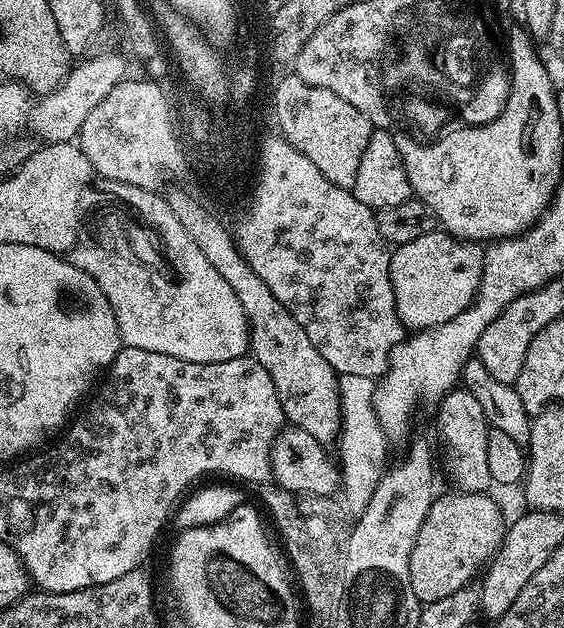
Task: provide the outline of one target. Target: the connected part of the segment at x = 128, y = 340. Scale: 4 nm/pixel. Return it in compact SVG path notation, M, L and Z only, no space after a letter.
M105 179L102 180L101 186L103 186L103 195L107 197L110 197L114 191L121 191L121 202L118 204L121 210L137 211L145 221L149 221L149 223L155 227L155 231L149 229L149 233L155 233L155 293L149 291L143 299L139 297L137 279L129 279L129 263L127 263L123 257L113 257L111 253L107 253L105 249L101 249L101 247L97 245L97 240L94 238L90 241L80 241L76 243L69 252L71 264L77 269L89 273L89 277L93 277L93 281L97 281L101 293L105 293L109 305L117 317L117 329L119 330L120 340L128 347L149 349L149 353L165 353L169 357L177 357L181 361L193 361L194 363L220 363L221 361L233 361L234 359L244 358L249 351L249 328L247 318L245 317L245 309L241 309L241 301L237 301L237 293L233 293L233 289L229 289L229 281L225 281L225 277L221 277L221 273L217 273L217 269L213 269L213 265L209 265L209 257L205 257L205 253L201 253L201 249L197 249L197 241L193 241L193 237L189 237L189 233L185 233L181 221L177 221L177 217L173 217L173 209L169 209L166 198L164 198L162 194L154 191L146 191L145 189L137 189L137 185L129 185L121 181L109 181Z

